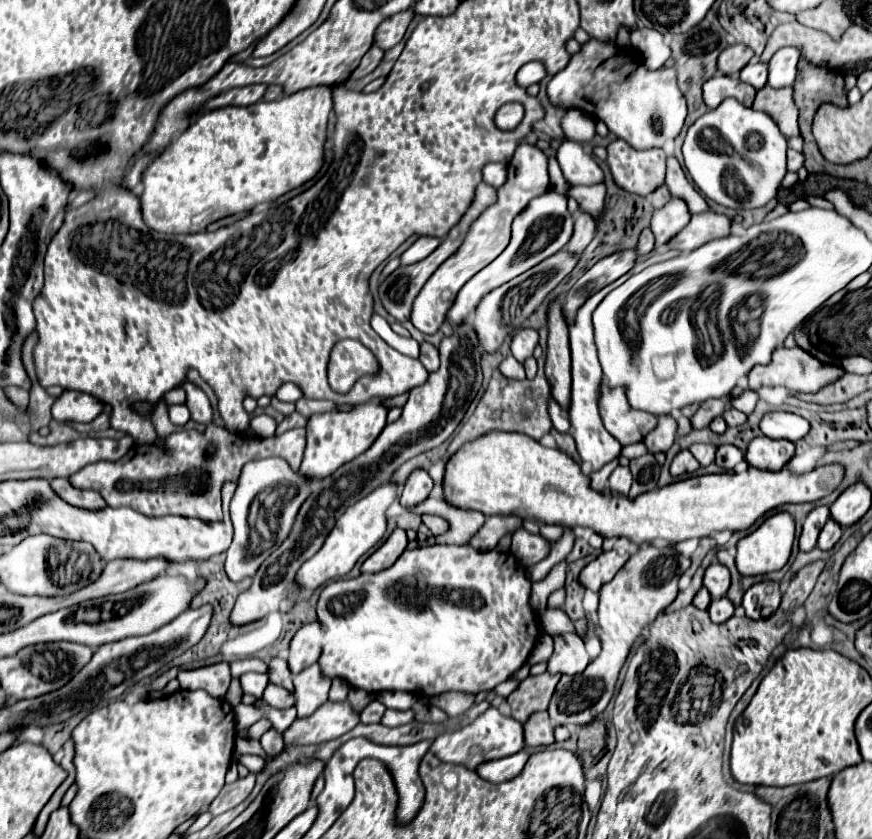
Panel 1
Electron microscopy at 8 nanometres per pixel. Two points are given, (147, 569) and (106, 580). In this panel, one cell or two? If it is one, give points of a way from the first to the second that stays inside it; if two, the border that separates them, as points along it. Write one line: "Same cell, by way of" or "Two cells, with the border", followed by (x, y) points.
Same cell, by way of (127, 574)

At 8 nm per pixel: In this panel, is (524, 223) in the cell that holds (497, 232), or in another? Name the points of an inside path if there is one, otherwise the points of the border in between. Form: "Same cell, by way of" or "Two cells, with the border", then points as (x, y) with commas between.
Two cells, with the border (455, 300), (459, 290), (477, 272), (491, 264), (507, 248), (511, 241), (514, 219), (531, 203), (531, 200), (542, 196), (551, 188)

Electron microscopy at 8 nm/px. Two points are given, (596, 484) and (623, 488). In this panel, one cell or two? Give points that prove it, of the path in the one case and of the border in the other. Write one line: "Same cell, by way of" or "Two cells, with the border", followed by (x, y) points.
Two cells, with the border (610, 493), (608, 487), (608, 479), (609, 476), (613, 473), (613, 470), (619, 465)

